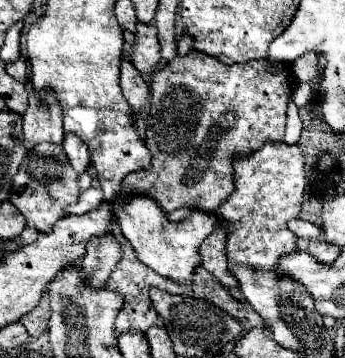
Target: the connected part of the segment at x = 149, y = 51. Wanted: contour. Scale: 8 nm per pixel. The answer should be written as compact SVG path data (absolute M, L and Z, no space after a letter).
M137 23L135 45L131 51L131 61L139 73L151 71L161 61L161 45L157 39L157 29L153 25Z

